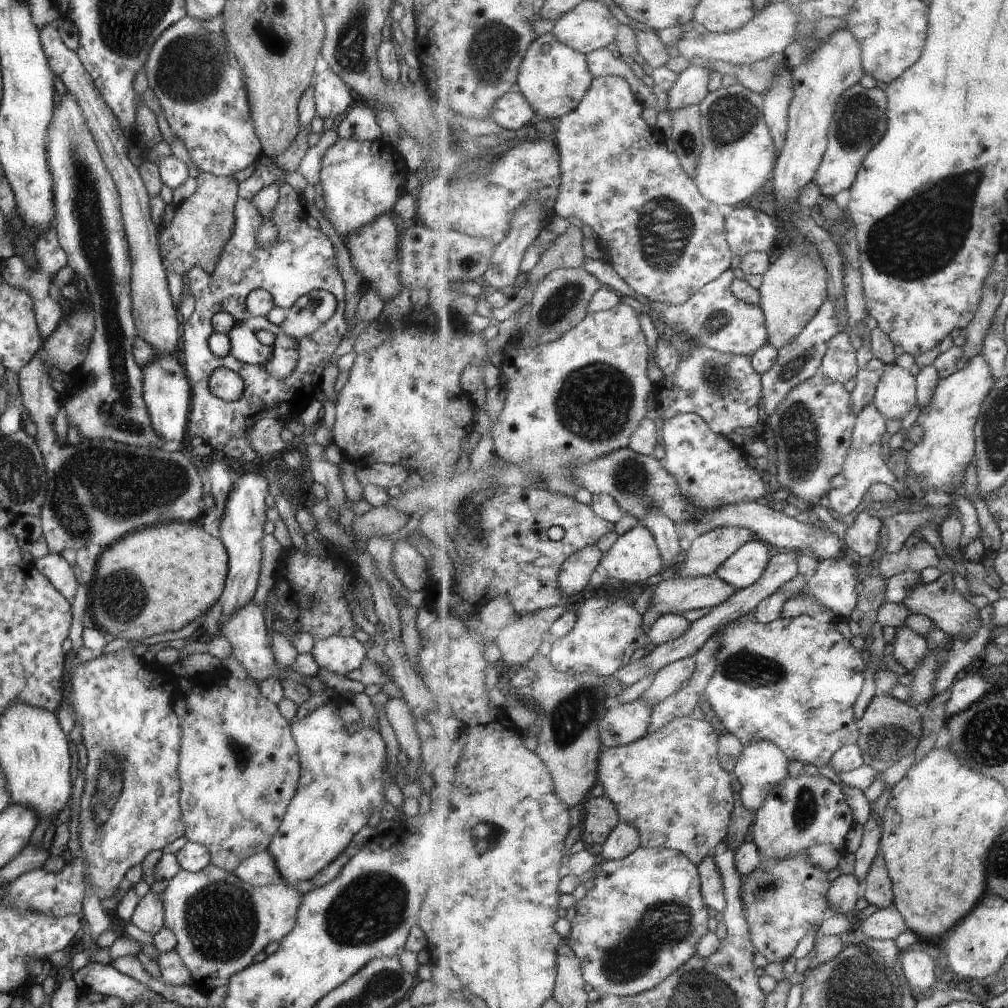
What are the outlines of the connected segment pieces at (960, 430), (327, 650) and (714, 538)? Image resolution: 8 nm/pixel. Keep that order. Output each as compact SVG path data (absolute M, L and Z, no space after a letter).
M983 352L970 358L964 369L939 379L933 402L918 416L902 446L907 465L923 492L927 488L938 488L940 493L959 490L964 472L976 455L974 428L981 414L981 405L997 381Z
M331 635L316 640L310 653L319 668L343 676L346 672L359 668L367 647L353 636Z
M723 527L704 535L692 535L686 559L673 571L685 578L715 575L728 558L754 538L752 530L741 527Z

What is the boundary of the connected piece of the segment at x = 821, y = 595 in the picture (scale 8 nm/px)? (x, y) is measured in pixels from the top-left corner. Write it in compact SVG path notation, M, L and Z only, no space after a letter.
M844 557L820 560L816 573L808 577L806 593L848 621L858 605L855 586L861 571Z

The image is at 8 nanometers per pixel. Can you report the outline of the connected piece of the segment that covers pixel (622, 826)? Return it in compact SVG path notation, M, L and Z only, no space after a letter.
M621 819L612 836L604 846L604 853L601 860L624 859L631 856L639 847L642 846L642 840L639 830L630 822Z

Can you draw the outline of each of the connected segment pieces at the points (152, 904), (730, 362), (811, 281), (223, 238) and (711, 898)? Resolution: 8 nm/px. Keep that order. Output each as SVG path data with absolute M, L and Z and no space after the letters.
M149 890L137 902L130 917L131 924L153 936L164 926L164 910L159 893Z
M691 344L689 352L681 357L675 374L664 375L656 384L655 402L657 412L663 422L681 413L695 413L701 415L717 434L729 436L737 428L759 426L761 422L761 393L762 376L755 370L750 357L738 354L722 353L708 346Z
M807 242L786 246L763 277L763 284L758 288L762 298L760 307L766 316L769 343L779 350L805 330L828 300L829 274L821 254Z
M200 171L195 179L195 192L174 205L171 221L158 233L160 257L167 272L182 275L197 265L210 273L217 264L219 251L231 236L238 184L231 180L231 176L218 177L207 171Z
M714 854L707 855L703 862L698 864L698 869L702 880L702 890L708 905L723 913L727 908L728 900L724 891L723 875Z

